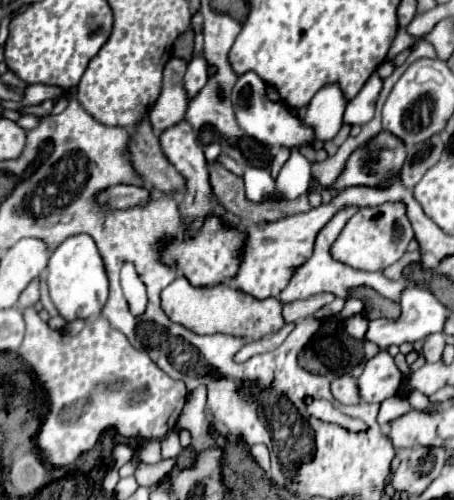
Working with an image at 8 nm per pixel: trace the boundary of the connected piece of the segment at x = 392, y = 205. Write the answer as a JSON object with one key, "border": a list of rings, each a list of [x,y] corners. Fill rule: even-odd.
{"border":[[[385,202],[375,208],[361,208],[343,228],[339,238],[335,240],[331,254],[335,260],[349,264],[359,270],[375,272],[391,266],[397,262],[405,250],[407,244],[413,240],[413,228],[407,218],[407,206],[403,202]]]}

